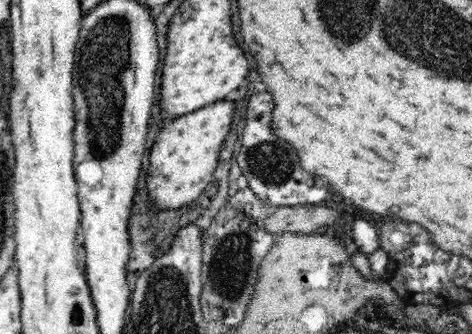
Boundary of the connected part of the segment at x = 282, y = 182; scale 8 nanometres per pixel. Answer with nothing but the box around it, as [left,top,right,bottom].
[236,92,328,207]

